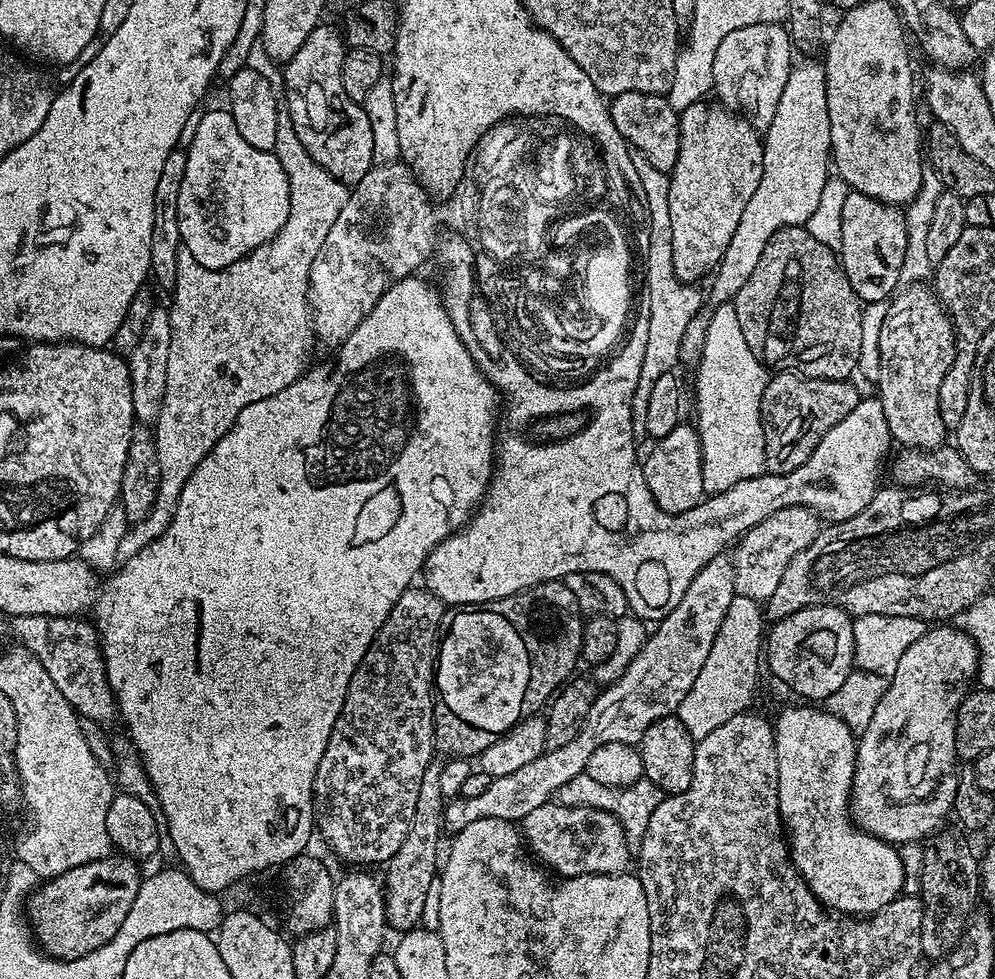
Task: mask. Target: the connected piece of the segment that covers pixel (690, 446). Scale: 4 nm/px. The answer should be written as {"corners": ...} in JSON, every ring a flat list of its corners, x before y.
{"corners":[[679,422,670,434,651,445,648,457,643,457,646,486,650,486,650,494,654,502,664,512,677,516,701,507,706,493,702,486,702,450,700,434,695,427,686,422]]}

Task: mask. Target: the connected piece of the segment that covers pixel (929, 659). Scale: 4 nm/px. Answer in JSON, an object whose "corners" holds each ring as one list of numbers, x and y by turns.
{"corners":[[932,626,929,627,920,638,898,661,898,668,888,680,888,688,882,694,882,702,878,702,878,707,874,709,874,718,870,718,870,726,866,726,863,732,859,733,856,745,856,769,852,779,852,796,848,799,848,807,853,824,862,832,869,832,872,836,877,836,880,840,886,840,893,846,911,844,913,842,927,841,927,836,935,837,936,828,944,824,947,816,953,815,952,803,956,793,956,782,958,779,958,757,954,746,954,730,956,729,956,711,970,691,968,683,975,681,978,676,978,653,976,644,968,636,968,633,959,627,952,626]]}

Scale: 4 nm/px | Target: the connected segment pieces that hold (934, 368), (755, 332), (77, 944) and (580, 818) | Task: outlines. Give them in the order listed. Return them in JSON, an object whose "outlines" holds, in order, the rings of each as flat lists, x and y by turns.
{"outlines":[[[908,286,903,290,897,291,895,295,891,297,888,313,886,318,882,322,880,327,880,333,878,334,878,354,880,355,880,373,875,383,880,387,878,391,878,397,882,404,882,409,886,414,886,423,889,427,889,434,891,439,895,441,897,445,905,448,938,448,945,443,944,435,946,435,946,429,942,422,942,414,938,410,938,386,942,384,942,378,946,376,946,370,950,368,954,360,954,354,956,353,956,329,952,326,952,320,948,316,948,311,940,305,940,300,937,298,935,291,928,286]],[[807,227,783,228,777,232,762,252,762,258,759,259,758,266,754,267,754,272,746,280,746,284,738,290,734,299,734,307,738,314,738,326,742,326,742,334,746,338,746,346,760,359,760,363,769,369,787,370,810,379,834,380,847,380,852,376,851,372,857,371,862,350,862,318,864,317,862,302,854,294,844,269,840,267,837,253,832,252,822,242,818,242,818,239,808,232]],[[109,854,101,860,86,862,86,866,74,866,74,870,66,870,66,874,45,879,26,901,26,920,40,951,56,960,73,960,106,946,106,942,118,934,118,926,122,926,130,906,134,906,134,894,138,894,142,879,140,868,137,861,123,854]],[[549,802,530,810,522,822,522,839,531,855,553,873,565,876,597,876,623,873,628,864,628,835,620,819,587,804]]]}

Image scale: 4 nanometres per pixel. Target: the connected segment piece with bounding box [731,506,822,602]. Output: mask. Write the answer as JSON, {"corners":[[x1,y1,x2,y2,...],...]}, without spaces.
{"corners":[[790,506,778,510,778,514,770,514,770,518,758,522,758,526,744,533,736,541,731,553,737,597,748,602,767,602,778,582,782,582,782,574,786,566,790,566,790,558,806,550,806,546,814,542,821,527,821,517,815,512,802,506]]}

